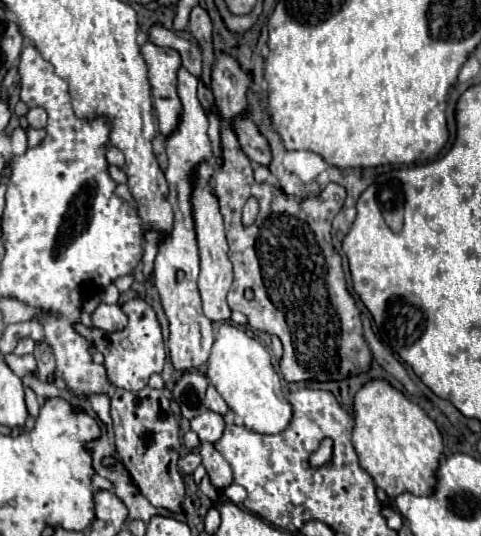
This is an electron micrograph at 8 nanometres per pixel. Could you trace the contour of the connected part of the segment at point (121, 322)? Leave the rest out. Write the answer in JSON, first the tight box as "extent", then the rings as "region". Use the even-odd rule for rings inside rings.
{"extent":[92,304,128,332],"region":[[[100,304],[96,308],[96,312],[92,314],[92,322],[96,328],[104,330],[104,332],[118,332],[126,326],[128,318],[124,316],[122,308],[118,304],[110,306],[110,304]]]}

